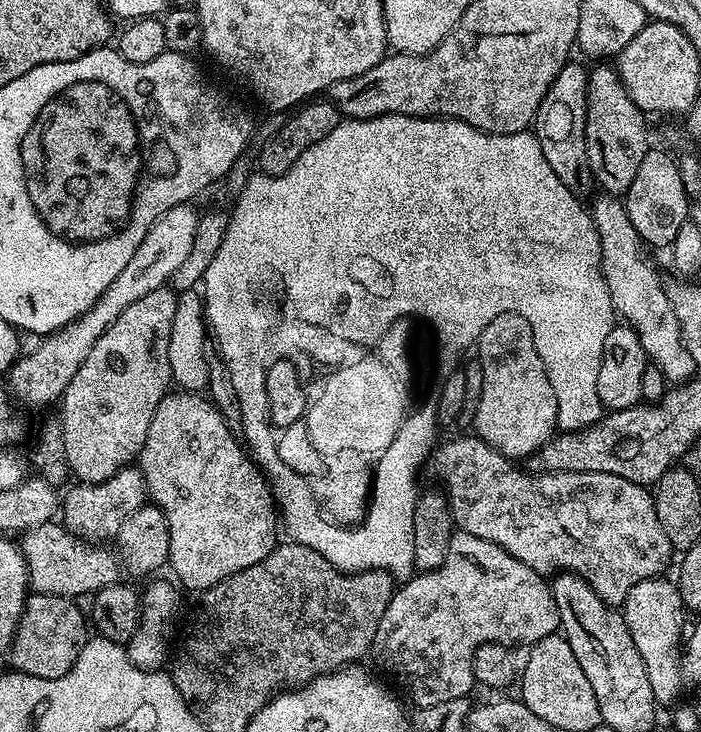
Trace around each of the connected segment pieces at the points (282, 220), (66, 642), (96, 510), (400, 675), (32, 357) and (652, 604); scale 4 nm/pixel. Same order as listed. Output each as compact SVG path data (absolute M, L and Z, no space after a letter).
M379 116L378 118L370 118L369 120L349 120L341 119L338 126L334 126L334 130L330 130L330 134L326 134L326 138L322 138L322 142L314 142L314 146L310 146L302 154L302 158L298 158L298 162L294 162L294 166L286 174L281 176L266 176L256 174L249 179L248 183L243 188L239 189L236 200L236 209L231 209L228 219L228 229L226 230L226 238L222 242L222 247L218 249L220 262L226 262L226 266L234 266L240 268L240 280L244 280L246 288L260 292L260 290L272 290L280 297L282 292L286 292L286 296L296 302L297 311L308 318L320 324L329 324L336 328L342 335L353 339L370 340L372 337L378 337L379 332L384 330L384 325L392 320L392 317L397 313L402 312L421 312L432 323L432 328L437 331L437 342L435 347L440 350L440 364L444 370L451 369L452 364L468 347L475 345L480 339L482 330L486 330L486 326L492 321L499 312L513 312L522 318L526 318L526 322L530 322L530 330L534 334L534 346L538 350L538 358L542 358L542 366L546 370L546 378L550 378L550 386L554 386L554 398L558 398L558 418L556 419L556 427L560 432L576 432L579 428L589 428L590 425L596 424L605 415L606 409L600 401L598 394L598 366L602 366L602 358L604 357L604 347L606 346L606 334L610 334L612 325L617 323L616 307L612 305L612 295L606 286L606 278L602 274L602 266L600 265L600 243L598 242L598 230L592 221L592 213L587 207L582 205L581 197L573 196L570 190L566 190L566 186L562 186L562 178L558 178L558 174L554 174L554 170L550 170L550 162L546 162L545 156L542 155L542 146L538 142L538 138L531 131L519 132L518 134L502 134L501 136L492 136L489 132L480 132L476 128L471 128L466 122L461 120L453 120L451 118L425 118L423 116Z
M41 592L29 595L16 637L12 639L11 667L34 678L62 678L78 662L78 654L82 654L82 646L86 646L89 638L89 621L72 598Z
M136 466L118 470L110 478L97 484L73 483L68 490L62 496L62 523L71 532L93 542L108 542L117 536L122 522L127 516L134 514L134 510L141 508L148 496L144 473Z
M459 530L453 531L446 562L442 562L436 572L421 572L401 584L404 585L401 588L399 585L393 591L390 606L386 606L386 614L382 614L382 622L378 622L370 656L376 659L377 666L389 676L387 679L413 700L416 708L442 706L442 702L471 697L472 688L476 684L472 659L478 646L531 646L553 635L560 626L558 606L545 577L530 570L526 562L518 562L518 558L502 550L502 546Z
M191 203L179 204L162 218L158 218L151 230L146 234L142 246L134 252L134 258L126 262L122 274L114 280L110 287L82 314L78 319L72 320L64 328L51 332L50 335L43 337L39 343L31 349L29 354L21 355L20 359L8 369L6 373L6 383L10 389L11 395L17 401L20 400L28 408L38 408L51 402L59 401L63 397L66 386L70 386L70 378L78 374L78 366L86 362L86 354L94 350L98 338L106 334L114 322L138 298L146 298L146 294L154 294L154 290L165 287L171 281L172 275L186 262L186 257L190 255L190 249L194 246L194 240L200 229L199 211L192 209Z
M659 576L636 583L624 599L622 611L634 644L642 648L650 690L654 690L657 705L672 706L677 703L675 700L679 698L680 687L684 684L678 648L682 634L682 618L678 612L682 612L684 607L675 581L664 579L668 578Z

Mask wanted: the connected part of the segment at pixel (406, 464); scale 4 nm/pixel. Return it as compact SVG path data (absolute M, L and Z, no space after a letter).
M428 402L421 410L421 420L416 414L409 415L406 423L398 430L394 442L390 442L386 454L382 454L372 473L367 512L358 526L345 526L329 519L322 511L308 480L286 466L286 462L282 462L278 445L272 448L272 444L278 440L277 435L268 436L268 432L273 429L268 415L269 409L266 407L247 410L242 416L242 438L261 469L270 477L283 527L285 524L292 535L289 537L297 544L310 546L310 550L318 550L318 554L322 554L326 562L330 562L341 572L355 574L377 568L390 573L394 578L411 577L414 572L414 506L418 495L416 471L424 463L424 467L429 463L437 443L435 403Z

